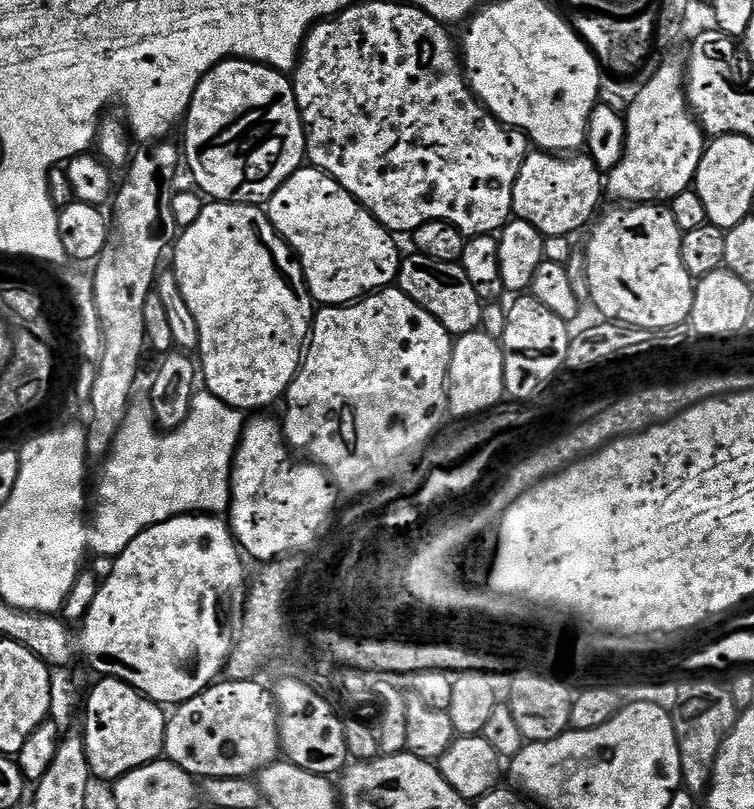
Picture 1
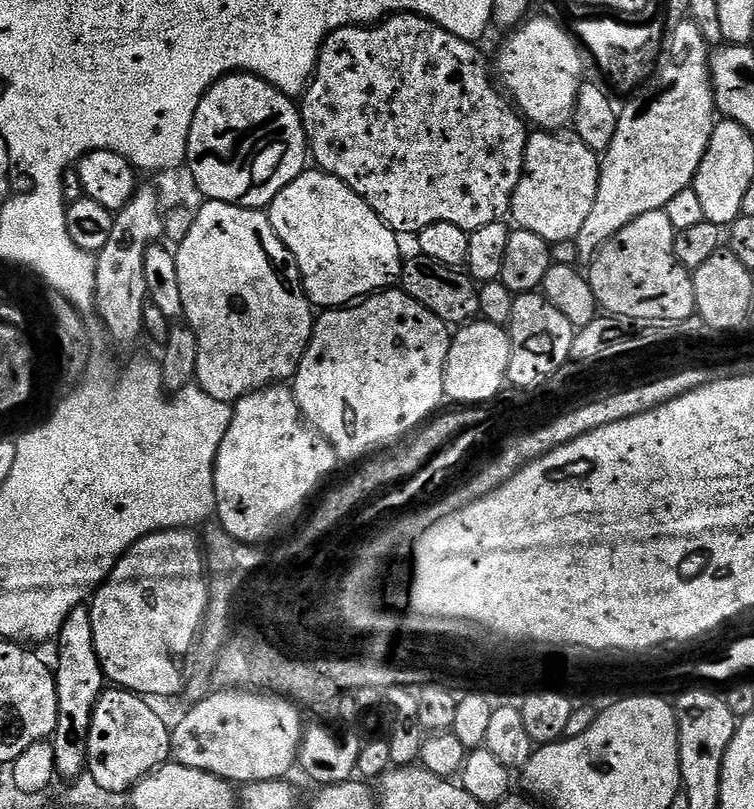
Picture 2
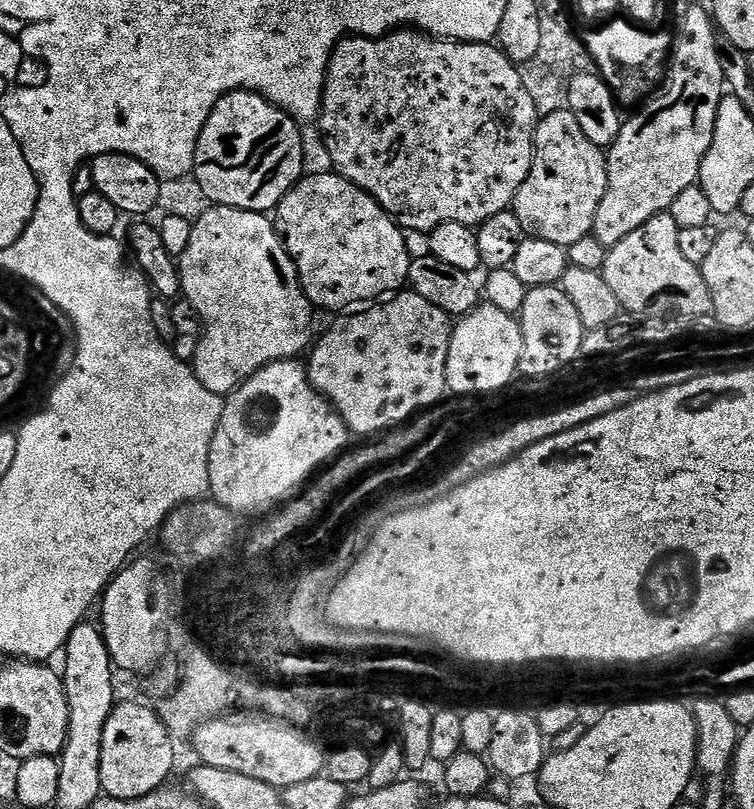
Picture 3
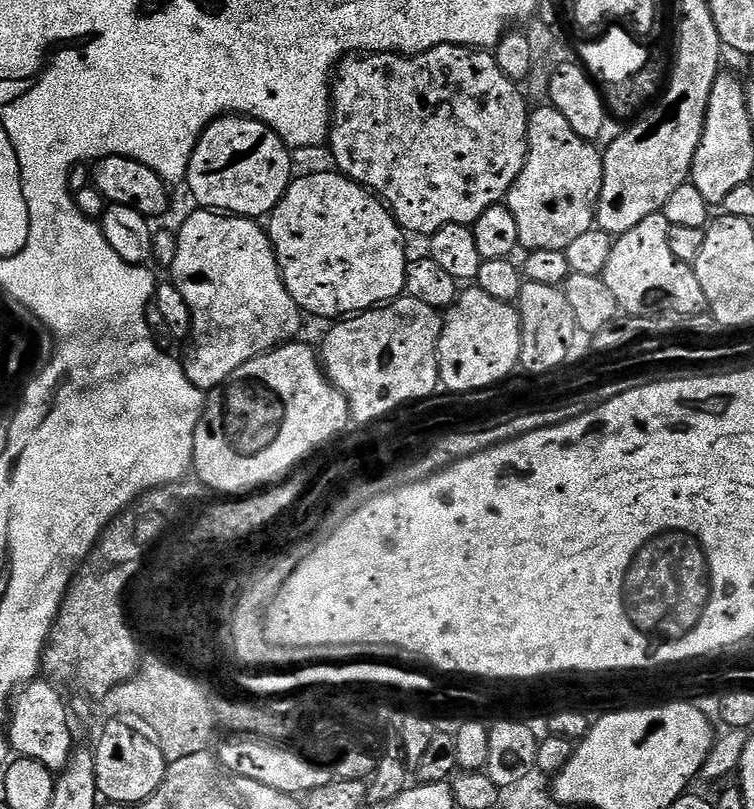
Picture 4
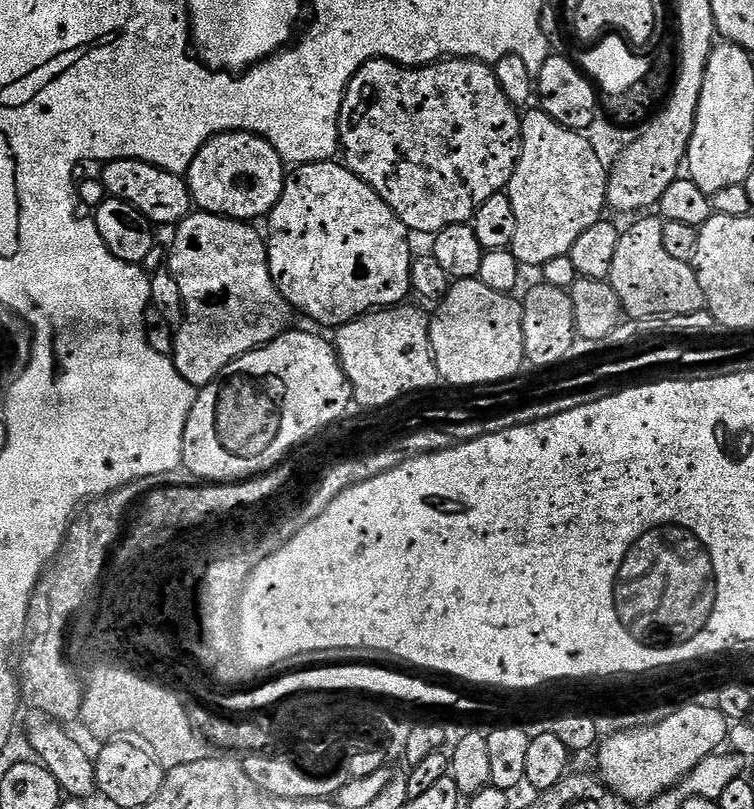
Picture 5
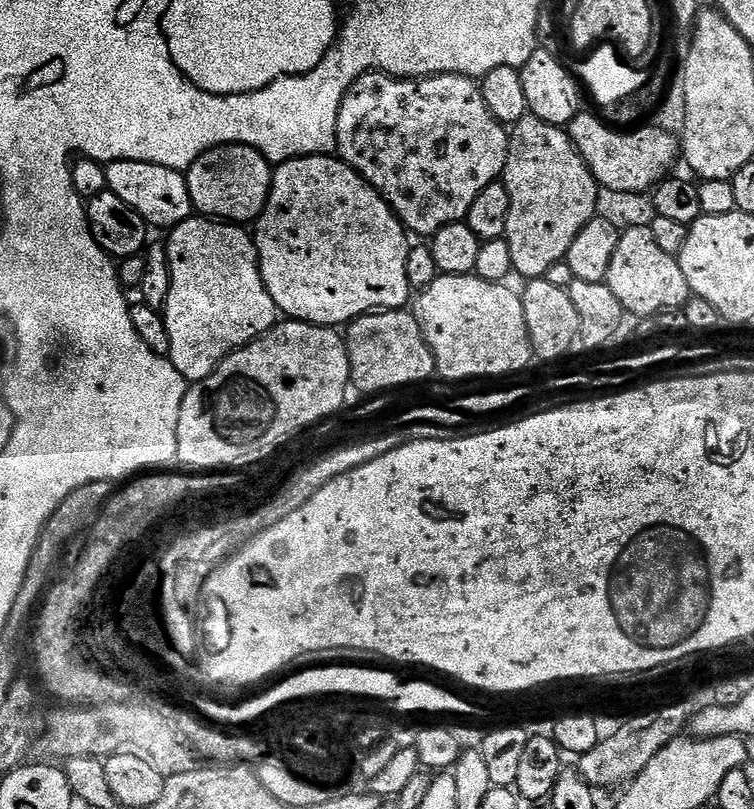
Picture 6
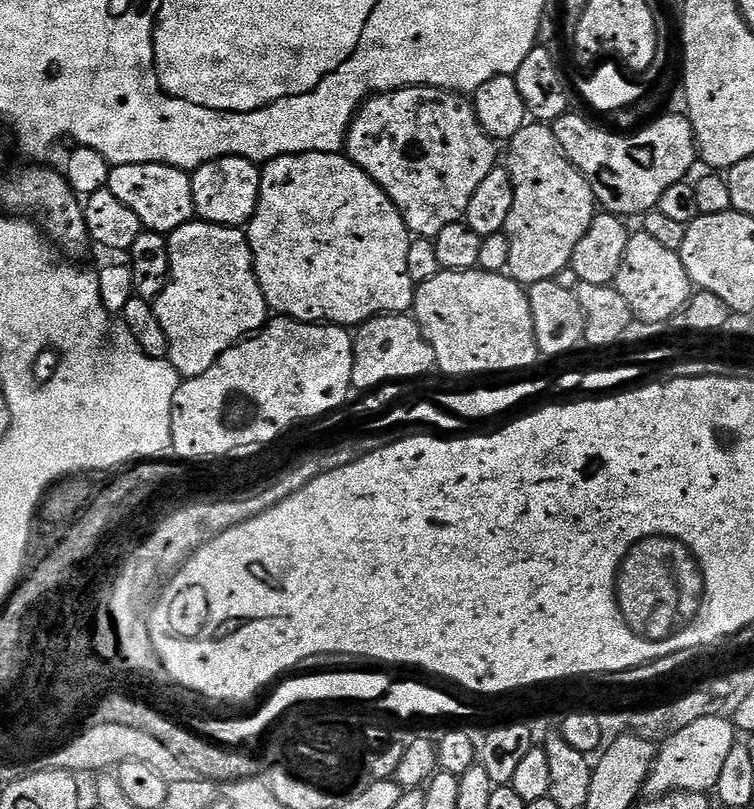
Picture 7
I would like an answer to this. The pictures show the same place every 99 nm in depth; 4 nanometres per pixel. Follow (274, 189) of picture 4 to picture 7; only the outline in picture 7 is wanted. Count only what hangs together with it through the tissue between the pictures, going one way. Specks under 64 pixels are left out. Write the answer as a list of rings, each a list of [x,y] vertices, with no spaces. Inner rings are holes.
[[[223,156],[195,169],[191,177],[196,216],[206,224],[221,224],[227,228],[247,225],[258,206],[260,174],[257,161],[237,156]]]

